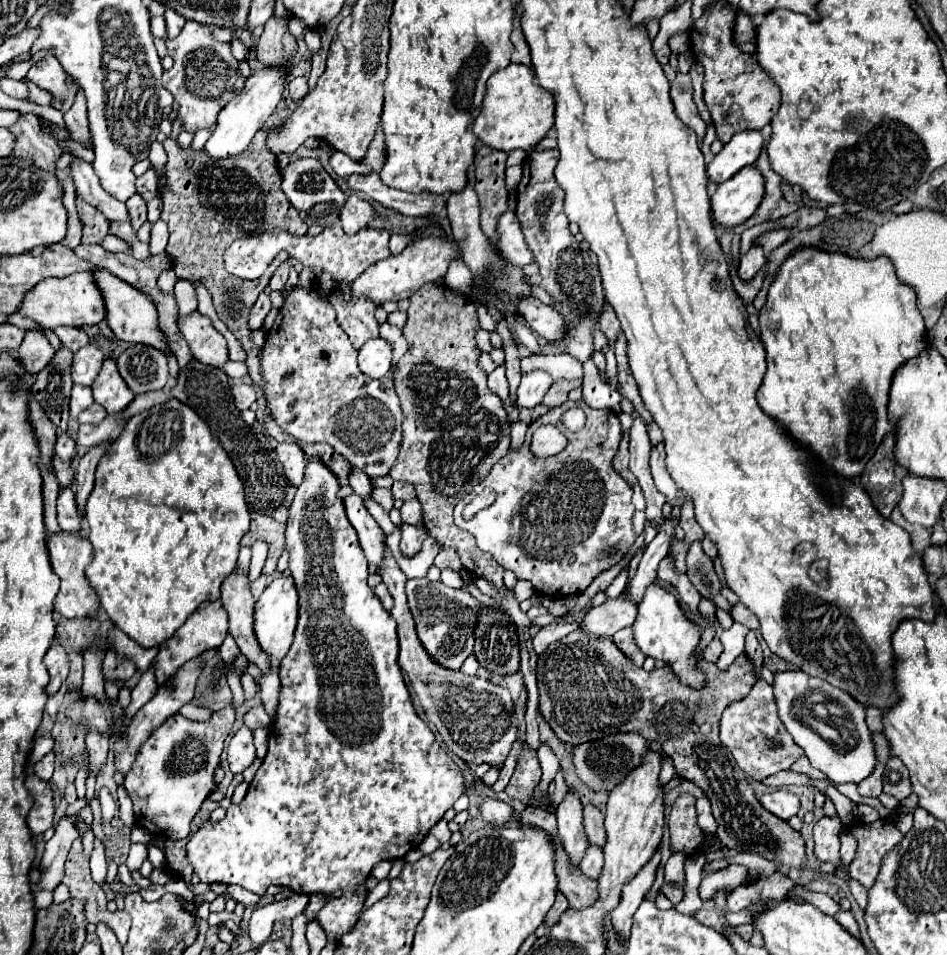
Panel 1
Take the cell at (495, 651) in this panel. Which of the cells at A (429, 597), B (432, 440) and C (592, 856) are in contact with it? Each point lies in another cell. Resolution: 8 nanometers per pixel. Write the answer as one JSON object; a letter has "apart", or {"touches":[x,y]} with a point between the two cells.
{"A":{"touches":[475,629]},"B":{"touches":[516,633]},"C":"apart"}

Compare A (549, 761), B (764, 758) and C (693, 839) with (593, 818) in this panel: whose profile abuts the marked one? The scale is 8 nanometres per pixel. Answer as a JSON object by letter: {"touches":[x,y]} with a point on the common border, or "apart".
{"A":"apart","B":"apart","C":"apart"}

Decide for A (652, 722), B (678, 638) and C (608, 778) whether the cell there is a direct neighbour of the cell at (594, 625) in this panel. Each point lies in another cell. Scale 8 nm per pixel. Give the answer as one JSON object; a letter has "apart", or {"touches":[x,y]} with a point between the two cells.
{"A":{"touches":[592,635]},"B":{"touches":[636,615]},"C":"apart"}

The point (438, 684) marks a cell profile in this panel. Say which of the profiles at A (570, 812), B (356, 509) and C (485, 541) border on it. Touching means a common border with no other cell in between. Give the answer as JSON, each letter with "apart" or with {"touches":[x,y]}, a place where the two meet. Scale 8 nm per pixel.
{"A":"apart","B":{"touches":[383,559]},"C":"apart"}

